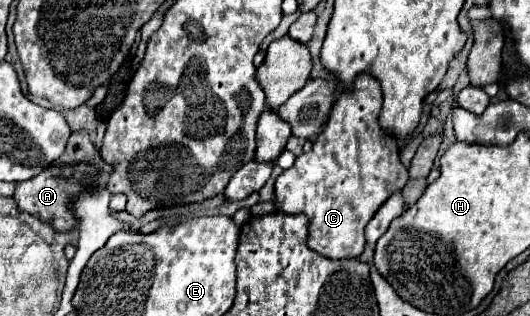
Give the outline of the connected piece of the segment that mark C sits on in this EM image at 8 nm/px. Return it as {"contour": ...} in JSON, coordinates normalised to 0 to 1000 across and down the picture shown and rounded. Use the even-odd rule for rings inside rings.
{"contour":[[[681,237],[674,244],[670,275],[708,282],[681,307],[666,307],[666,294],[647,288],[625,345],[613,408],[591,453],[587,484],[560,497],[553,528],[534,541],[519,573],[523,668],[575,674],[583,693],[579,782],[625,820],[666,820],[685,801],[685,731],[692,706],[745,604],[764,592],[772,566],[768,535],[753,509],[753,465],[745,440],[730,434],[715,402],[715,263],[696,237]]]}

